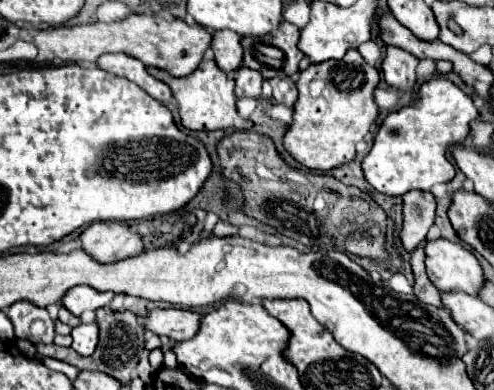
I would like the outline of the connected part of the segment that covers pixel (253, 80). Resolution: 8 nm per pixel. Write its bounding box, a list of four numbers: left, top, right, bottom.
[231,66,263,98]

